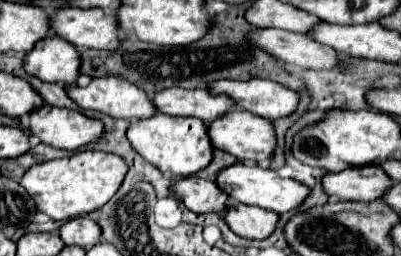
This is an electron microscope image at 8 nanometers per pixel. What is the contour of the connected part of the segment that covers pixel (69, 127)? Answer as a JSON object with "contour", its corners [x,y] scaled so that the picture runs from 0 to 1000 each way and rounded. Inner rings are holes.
{"contour":[[[125,406],[75,438],[70,500],[75,531],[100,539],[105,563],[160,586],[195,586],[209,563],[239,555],[254,523],[254,484],[244,469],[214,461],[195,430],[140,422]]]}

